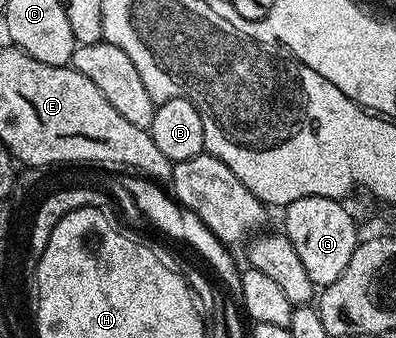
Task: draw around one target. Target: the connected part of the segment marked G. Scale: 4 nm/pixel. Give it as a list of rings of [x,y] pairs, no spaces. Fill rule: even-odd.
[[[308,196],[284,205],[285,228],[283,235],[295,246],[295,254],[299,254],[307,278],[311,278],[314,286],[324,286],[335,282],[343,270],[347,270],[347,262],[351,262],[351,254],[355,254],[359,243],[359,224],[352,220],[351,214],[343,210],[340,200],[332,200],[326,196]]]

